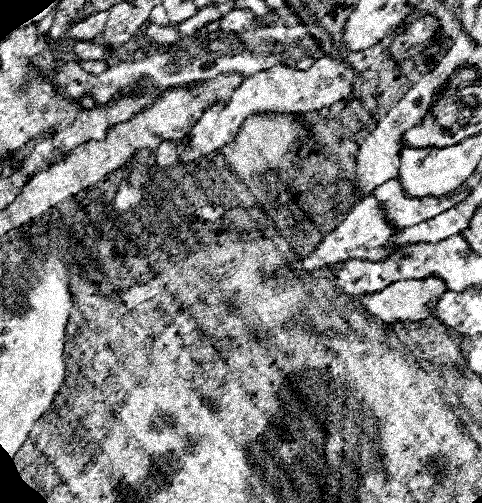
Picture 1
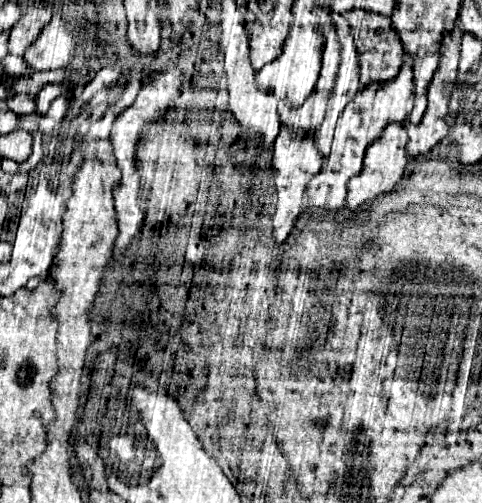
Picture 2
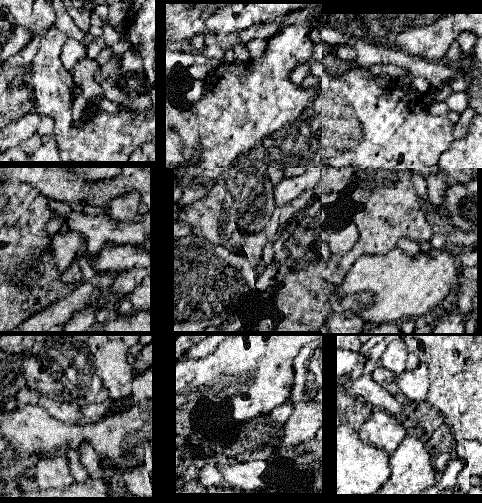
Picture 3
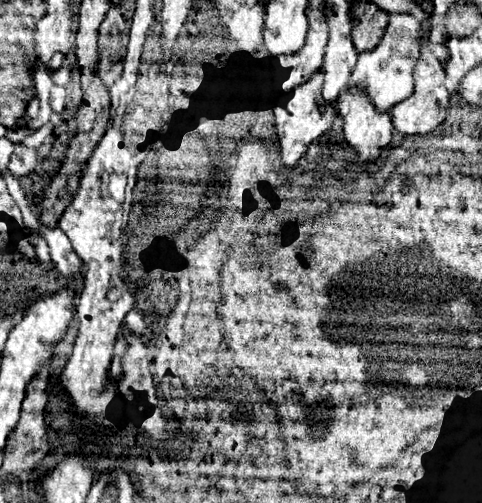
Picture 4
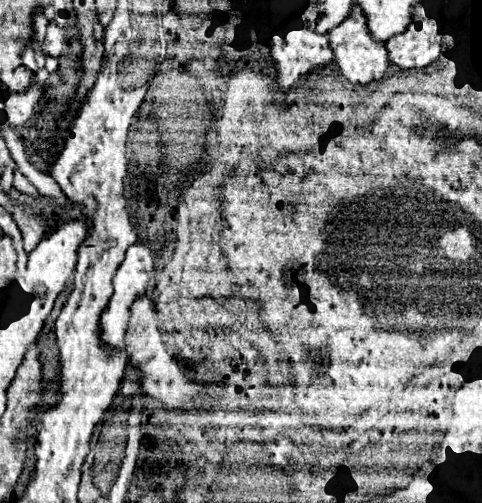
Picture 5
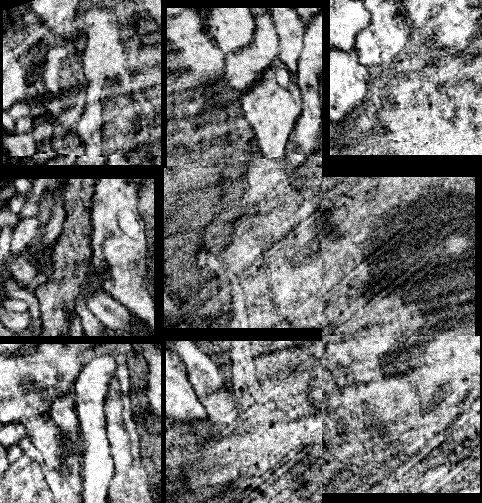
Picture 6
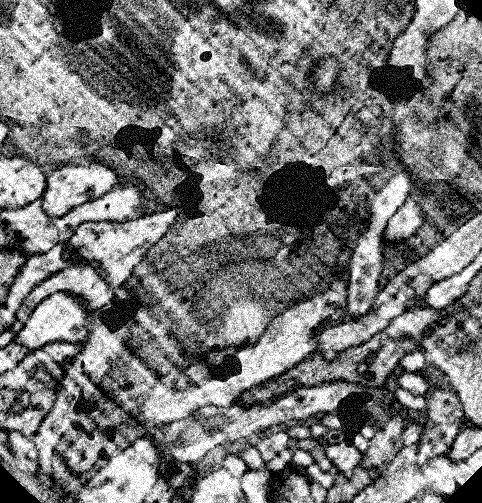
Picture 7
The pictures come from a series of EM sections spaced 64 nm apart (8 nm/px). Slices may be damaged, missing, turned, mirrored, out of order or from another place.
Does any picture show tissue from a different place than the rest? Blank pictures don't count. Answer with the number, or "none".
3

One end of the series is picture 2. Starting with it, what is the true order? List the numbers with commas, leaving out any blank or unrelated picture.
2, 1, 7, 6, 4, 5

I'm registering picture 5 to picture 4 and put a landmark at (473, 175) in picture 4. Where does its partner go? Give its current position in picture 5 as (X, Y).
(468, 113)

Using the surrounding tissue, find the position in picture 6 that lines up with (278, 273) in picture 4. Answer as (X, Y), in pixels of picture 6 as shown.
(316, 233)

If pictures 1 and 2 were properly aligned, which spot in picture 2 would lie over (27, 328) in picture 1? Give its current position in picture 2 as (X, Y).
(164, 465)

